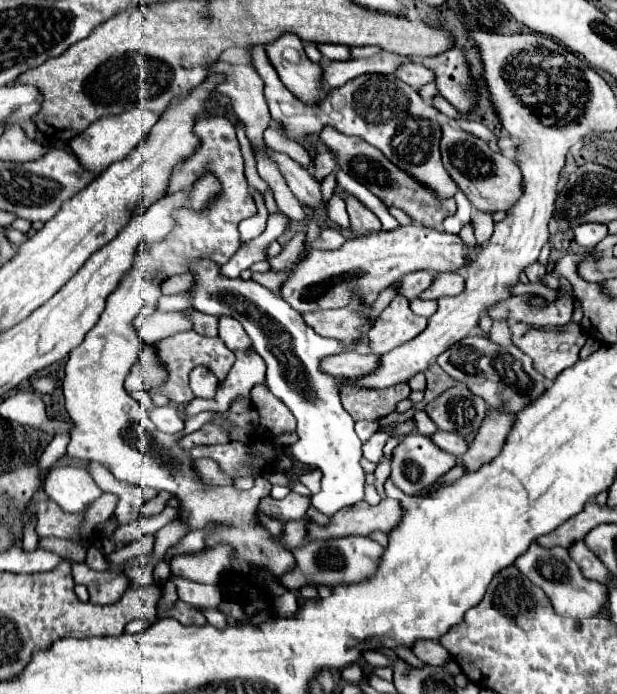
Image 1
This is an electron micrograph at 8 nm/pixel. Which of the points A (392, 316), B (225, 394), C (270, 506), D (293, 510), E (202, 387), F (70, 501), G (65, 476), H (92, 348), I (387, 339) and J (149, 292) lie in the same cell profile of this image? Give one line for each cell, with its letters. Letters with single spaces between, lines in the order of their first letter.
A I
B
C D
E
F G
H J

